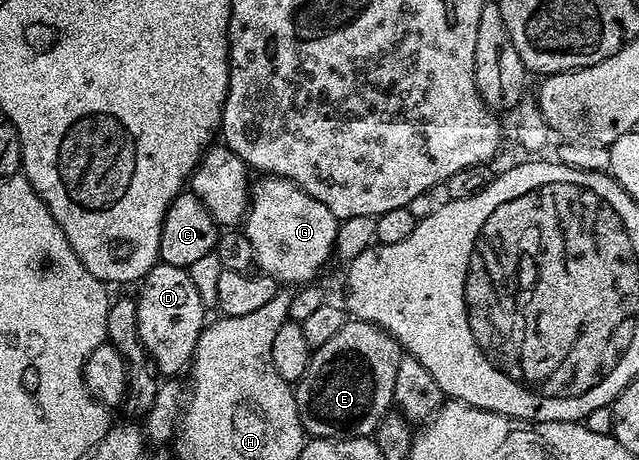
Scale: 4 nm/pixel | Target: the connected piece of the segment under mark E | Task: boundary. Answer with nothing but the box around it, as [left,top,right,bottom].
[295,319,402,440]

